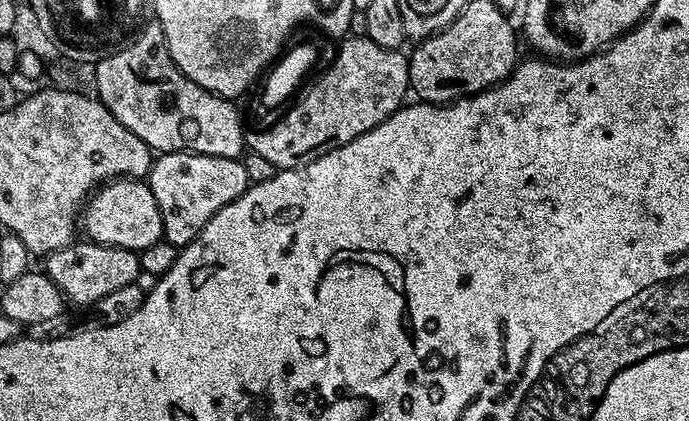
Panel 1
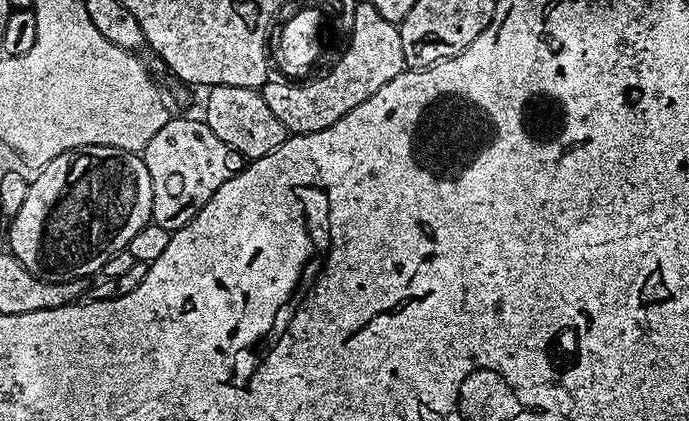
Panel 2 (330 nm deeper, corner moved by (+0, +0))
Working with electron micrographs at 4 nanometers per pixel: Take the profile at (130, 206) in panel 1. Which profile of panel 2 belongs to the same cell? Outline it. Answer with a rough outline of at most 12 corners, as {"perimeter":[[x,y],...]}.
{"perimeter":[[71,148],[31,177],[7,251],[95,277],[152,218],[137,153]]}

